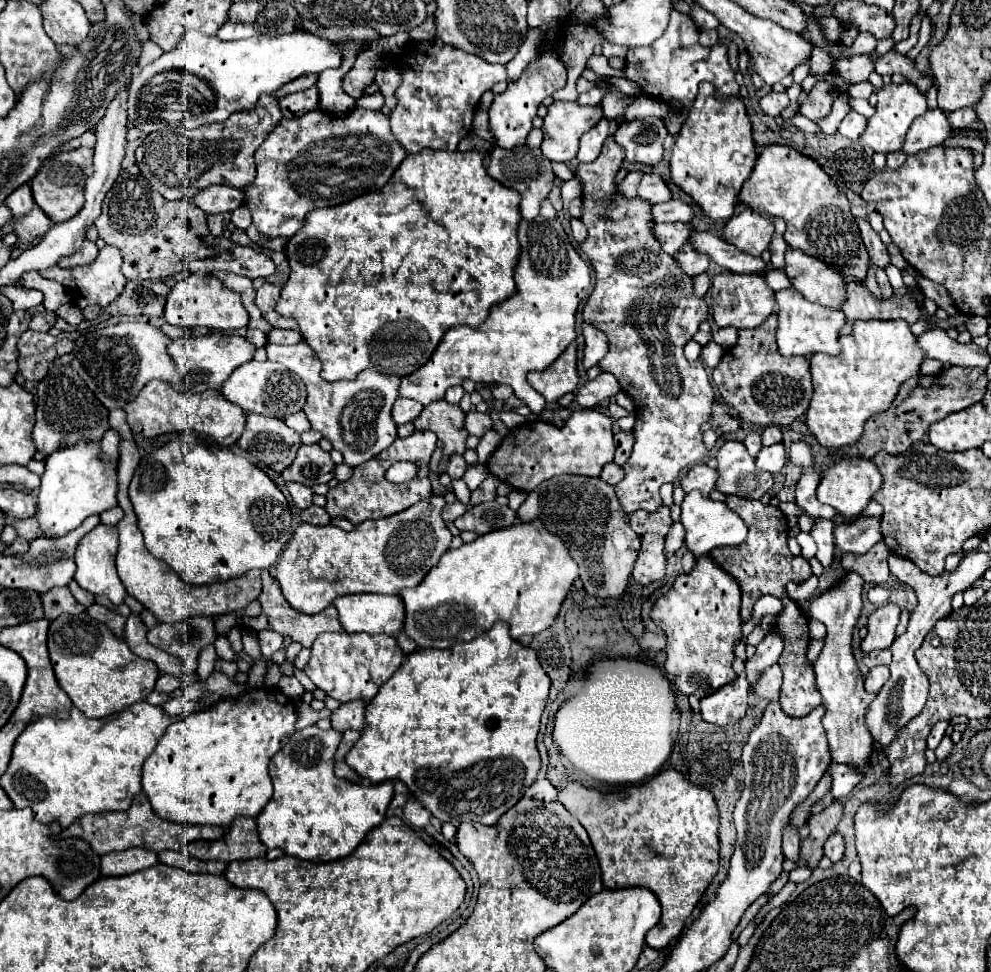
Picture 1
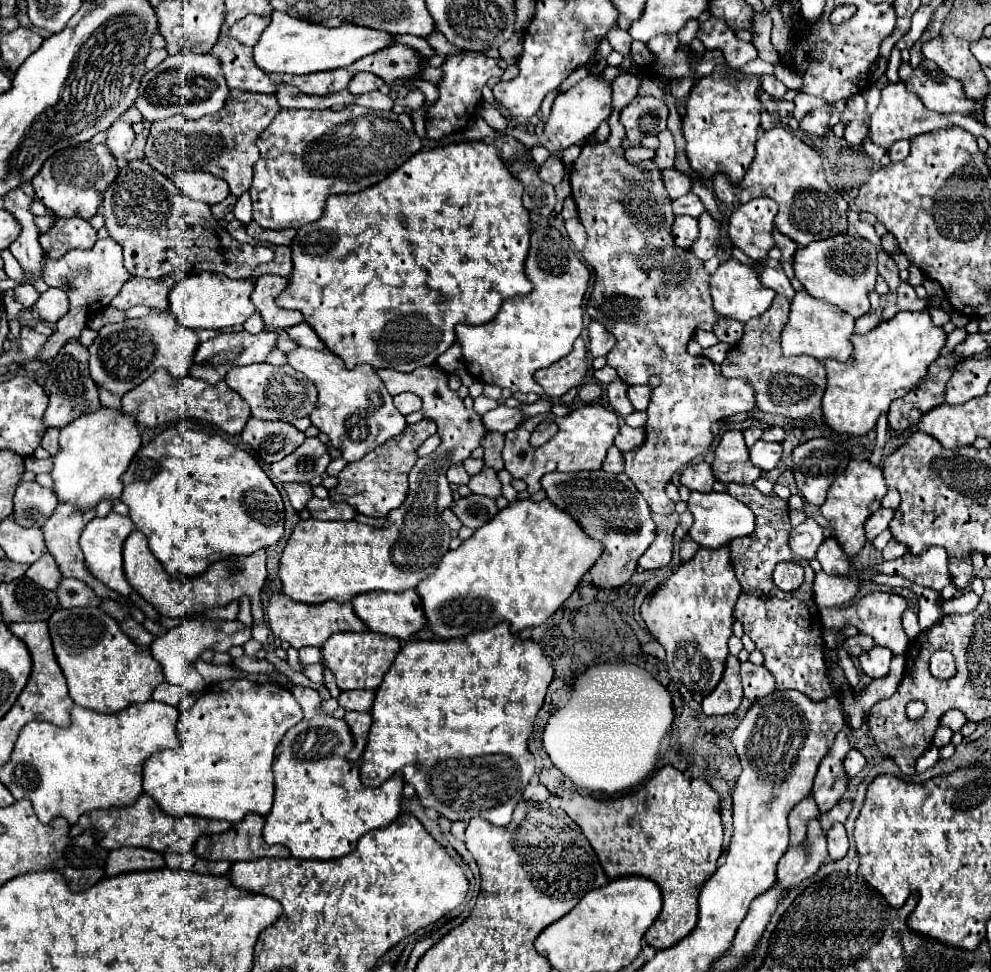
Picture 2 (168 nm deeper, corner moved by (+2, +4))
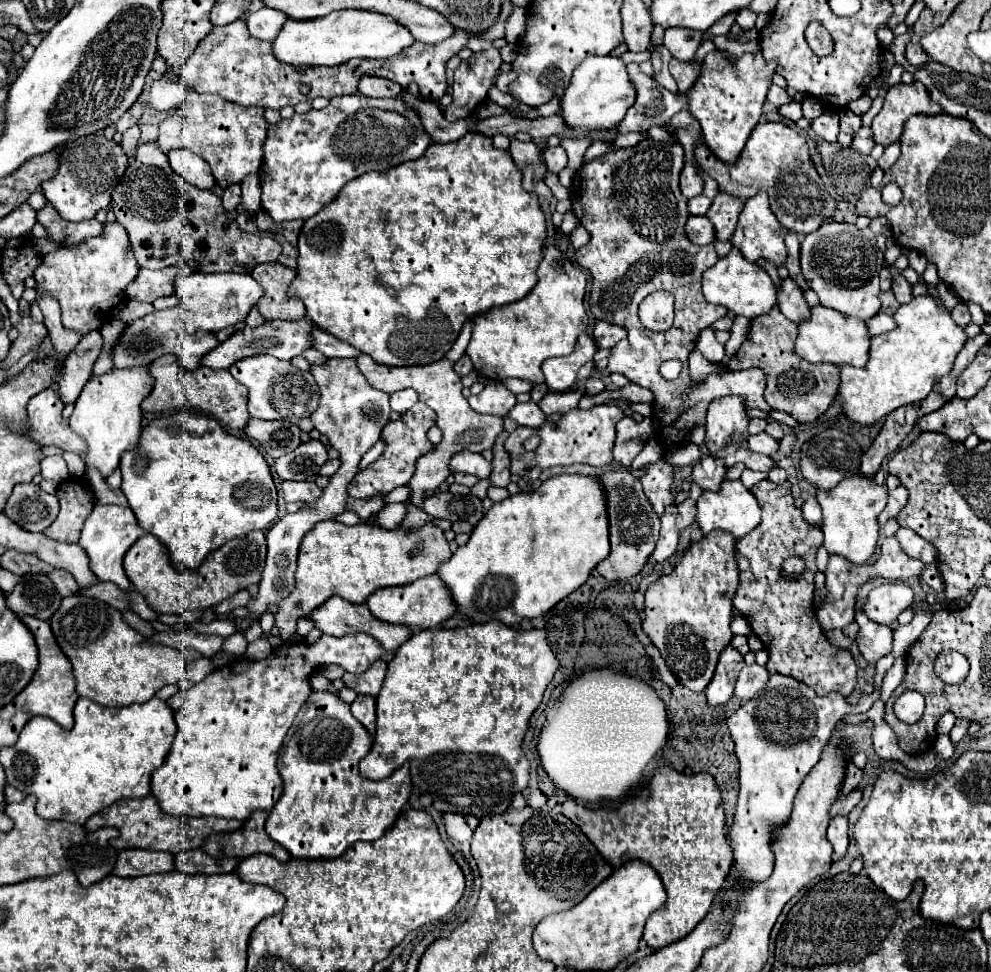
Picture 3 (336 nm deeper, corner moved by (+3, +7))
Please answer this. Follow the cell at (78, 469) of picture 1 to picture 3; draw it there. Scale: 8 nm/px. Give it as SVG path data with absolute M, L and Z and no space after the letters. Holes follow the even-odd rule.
M148 367L128 369L128 371L108 371L102 377L92 377L88 385L82 389L74 413L70 415L70 425L76 435L80 435L86 443L86 451L80 453L86 467L100 471L106 479L120 465L122 453L134 449L140 441L142 431L142 411L140 403L152 391L152 377L148 375Z

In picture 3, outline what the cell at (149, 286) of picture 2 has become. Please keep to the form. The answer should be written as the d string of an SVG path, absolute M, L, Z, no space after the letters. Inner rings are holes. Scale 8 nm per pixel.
M178 267L168 269L140 269L136 279L126 287L126 297L136 301L152 303L158 297L168 297L174 293L174 279L178 277Z

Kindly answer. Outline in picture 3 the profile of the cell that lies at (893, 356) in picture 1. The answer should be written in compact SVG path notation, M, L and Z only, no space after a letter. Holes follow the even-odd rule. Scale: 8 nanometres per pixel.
M932 295L914 297L908 305L896 311L896 329L870 339L870 359L858 369L840 367L838 399L846 417L862 427L886 417L894 409L924 399L932 385L944 377L966 343L962 327L958 327L950 313L940 309Z

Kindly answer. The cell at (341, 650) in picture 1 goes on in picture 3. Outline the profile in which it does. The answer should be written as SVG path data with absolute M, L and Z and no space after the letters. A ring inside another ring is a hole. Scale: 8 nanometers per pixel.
M350 633L344 637L322 635L314 645L284 643L282 647L274 649L270 657L262 661L238 659L232 665L212 671L204 681L196 683L186 693L184 707L176 711L176 723L178 723L176 739L164 763L152 773L150 789L160 809L166 811L168 815L186 815L186 817L214 815L238 821L246 821L248 815L256 809L270 811L282 793L282 779L276 769L278 751L296 713L312 693L306 679L314 673L316 665L320 667L326 663L334 663L348 673L360 675L368 671L368 667L372 667L376 659L384 657L386 657L384 647L380 647L380 643L370 635L364 633Z

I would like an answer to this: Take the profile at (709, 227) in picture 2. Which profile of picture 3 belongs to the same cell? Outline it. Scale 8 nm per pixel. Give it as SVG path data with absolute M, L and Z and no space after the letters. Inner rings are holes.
M718 193L712 199L712 207L708 209L708 215L706 217L714 225L716 241L728 241L732 237L742 207L744 207L744 201L742 199L732 197L732 195L726 195L726 193Z

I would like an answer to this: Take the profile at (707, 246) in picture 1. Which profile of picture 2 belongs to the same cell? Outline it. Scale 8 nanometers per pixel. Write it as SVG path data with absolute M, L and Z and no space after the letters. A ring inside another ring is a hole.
M765 258L765 260L761 260L761 262L765 264L763 270L757 272L759 278L761 278L761 284L773 288L777 294L781 294L781 296L785 296L785 298L791 300L791 298L795 296L795 290L793 290L789 278L785 276L785 272L783 272L783 268L781 268L781 262L771 260L771 258Z

